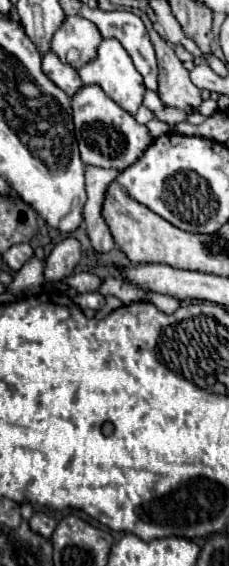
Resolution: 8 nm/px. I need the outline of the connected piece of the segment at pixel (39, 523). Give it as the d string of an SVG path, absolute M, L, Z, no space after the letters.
M35 513L31 517L31 521L29 521L31 531L41 535L41 537L45 537L45 539L51 539L51 533L53 533L55 525L57 525L57 521L53 517L47 517L45 513Z

